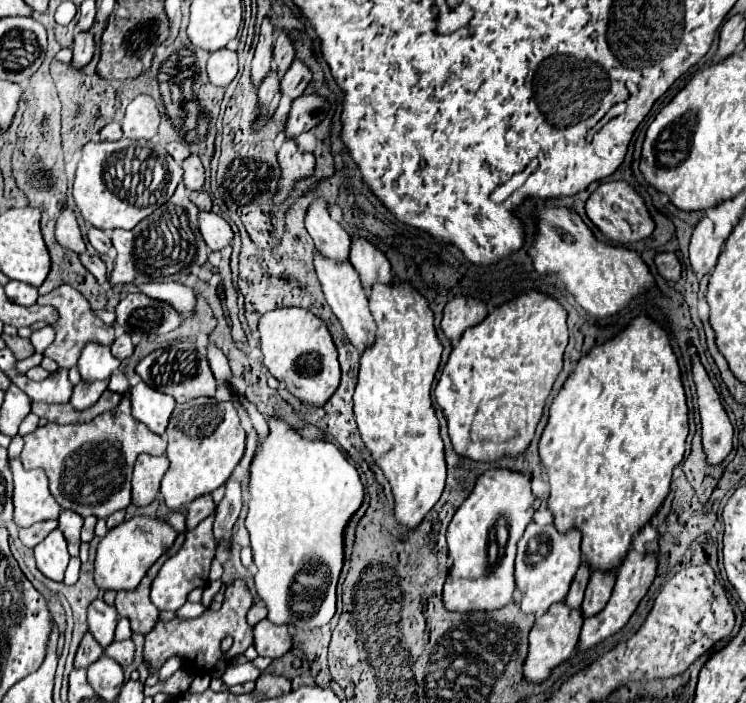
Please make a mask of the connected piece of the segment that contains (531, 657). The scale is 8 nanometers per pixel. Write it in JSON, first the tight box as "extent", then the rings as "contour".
{"extent":[524,601,584,683],"contour":[[[564,601],[554,603],[554,607],[550,607],[550,611],[536,617],[536,623],[530,631],[530,651],[528,651],[528,657],[526,657],[526,663],[524,663],[524,669],[526,669],[524,675],[526,675],[528,681],[532,681],[532,683],[544,681],[556,665],[570,659],[570,655],[574,653],[574,649],[578,645],[582,623],[584,623],[582,611],[566,607]]]}

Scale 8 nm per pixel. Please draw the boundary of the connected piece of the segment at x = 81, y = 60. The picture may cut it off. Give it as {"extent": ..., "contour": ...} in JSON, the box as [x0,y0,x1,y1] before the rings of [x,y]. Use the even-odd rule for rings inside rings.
{"extent":[72,31,94,69],"contour":[[[80,31],[76,37],[74,37],[74,57],[72,57],[72,65],[76,69],[84,67],[90,63],[92,55],[94,55],[94,35],[92,31]]]}

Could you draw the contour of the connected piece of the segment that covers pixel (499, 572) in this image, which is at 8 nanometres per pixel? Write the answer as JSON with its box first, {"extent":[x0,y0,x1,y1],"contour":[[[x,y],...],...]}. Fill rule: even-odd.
{"extent":[444,469,534,611],"contour":[[[490,469],[478,477],[468,499],[458,507],[448,525],[448,551],[452,557],[450,575],[444,585],[448,611],[494,611],[510,603],[514,583],[516,543],[534,515],[530,481],[510,469]]]}

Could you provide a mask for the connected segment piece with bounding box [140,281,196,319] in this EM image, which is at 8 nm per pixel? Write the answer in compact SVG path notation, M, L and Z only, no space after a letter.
M148 283L140 285L140 291L152 299L170 303L184 319L196 313L196 293L182 283Z

